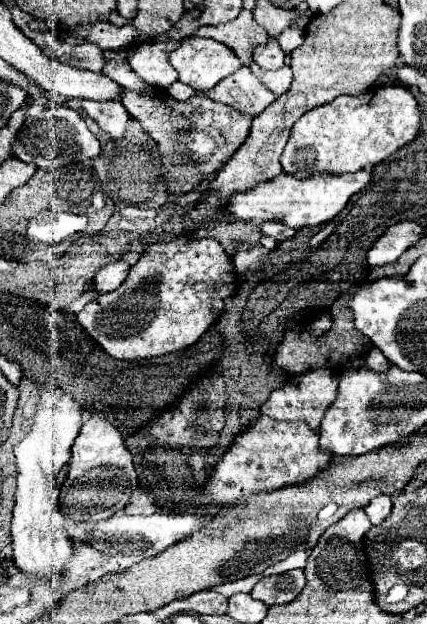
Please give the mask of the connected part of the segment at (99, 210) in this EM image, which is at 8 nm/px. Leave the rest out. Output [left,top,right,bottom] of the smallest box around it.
[77,193,113,235]

